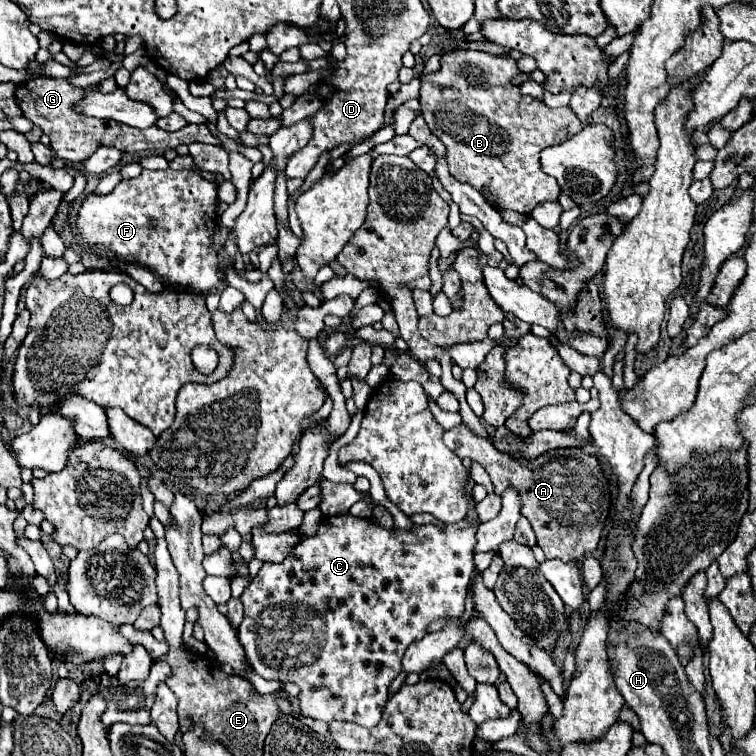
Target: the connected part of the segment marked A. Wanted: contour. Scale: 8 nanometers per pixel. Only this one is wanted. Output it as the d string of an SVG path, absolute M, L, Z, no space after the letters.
M457 425L449 431L445 431L443 435L443 441L445 445L455 451L461 459L463 457L469 457L477 463L481 463L485 467L485 471L489 473L491 477L491 483L495 485L495 493L503 493L505 489L513 487L519 495L521 495L521 513L529 519L535 535L537 535L537 545L545 551L545 557L547 559L561 559L565 563L569 561L579 561L583 559L587 553L595 551L597 549L597 543L601 539L601 533L603 533L603 527L605 527L605 519L609 515L609 505L611 505L611 499L609 499L609 489L607 489L607 479L597 463L597 459L589 453L585 453L583 449L575 449L575 447L561 447L561 449L553 449L553 451L547 451L545 455L539 455L537 459L523 459L523 461L517 461L509 455L503 455L499 453L491 441L487 439L479 439L475 437L467 425Z

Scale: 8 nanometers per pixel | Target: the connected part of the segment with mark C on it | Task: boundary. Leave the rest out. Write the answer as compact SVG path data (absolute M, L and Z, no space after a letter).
M351 513L337 515L337 517L323 517L321 523L319 523L317 533L311 535L311 537L303 537L303 539L293 547L291 555L289 555L285 561L281 561L281 563L263 563L261 571L257 573L257 577L249 583L249 587L247 587L247 589L243 591L243 595L241 595L241 603L243 603L245 613L243 613L243 621L241 621L241 625L237 627L237 637L241 639L241 645L245 647L245 655L247 655L249 663L251 663L253 671L259 673L263 679L279 681L279 683L283 683L283 685L285 685L285 683L295 683L295 685L301 689L301 693L299 693L299 709L301 709L301 715L309 715L309 717L319 719L319 721L325 721L325 723L331 723L331 721L335 721L335 719L341 719L341 721L353 721L353 723L359 723L359 725L363 725L363 727L373 727L373 725L377 725L379 719L381 719L381 711L383 711L383 707L385 707L385 703L387 703L387 687L389 687L391 681L401 673L401 657L403 657L405 649L409 647L409 643L421 639L421 637L427 633L427 627L429 627L431 621L435 621L435 619L439 619L439 617L461 617L461 613L463 613L463 605L465 605L465 597L467 597L467 585L469 585L469 581L471 581L471 575L475 573L475 563L473 563L475 529L477 529L477 523L469 525L469 523L465 523L465 521L459 521L459 523L453 523L453 525L415 525L415 527L411 527L409 531L403 531L403 529L385 529L385 527L377 525L375 521L371 521L371 519L353 517Z

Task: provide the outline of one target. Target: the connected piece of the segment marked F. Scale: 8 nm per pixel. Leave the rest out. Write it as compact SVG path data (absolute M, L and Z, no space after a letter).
M143 169L139 177L135 177L135 179L123 179L123 181L121 181L111 193L107 193L107 195L97 195L95 191L89 193L89 195L83 199L81 207L79 207L79 213L77 213L77 217L75 217L75 223L77 223L79 235L81 235L85 241L89 241L89 247L91 247L91 249L97 249L97 251L103 251L103 255L107 253L109 261L111 261L111 257L117 257L119 263L131 263L131 265L147 267L147 269L151 269L157 277L161 277L165 283L169 283L169 285L173 285L173 287L191 289L193 293L203 293L203 295L205 295L205 293L209 293L213 287L219 287L219 283L223 283L221 271L219 271L217 251L215 251L215 247L213 247L213 237L215 237L215 231L219 229L219 225L217 225L215 219L217 219L217 183L215 183L215 181L203 179L197 171L165 171L165 169L161 169L161 171L147 171L147 169Z

